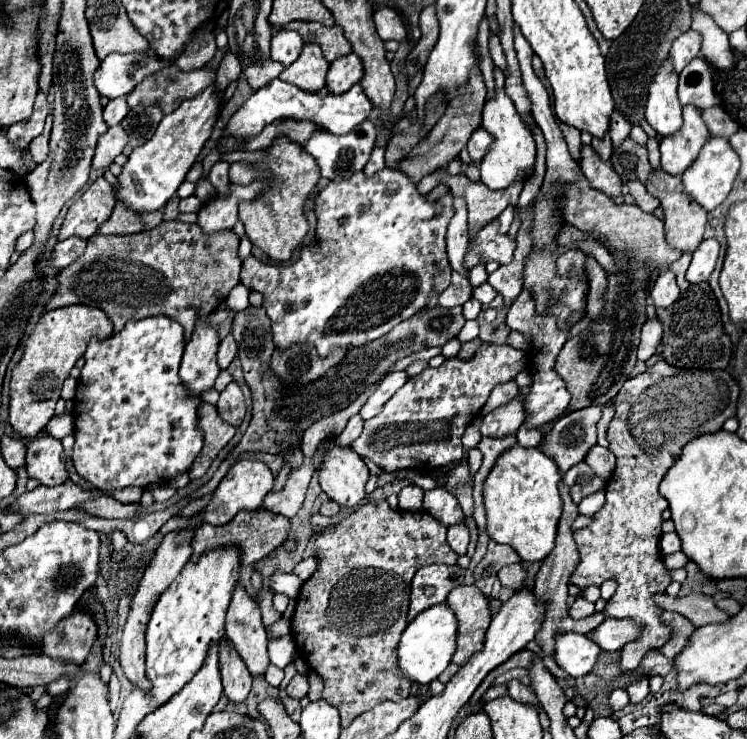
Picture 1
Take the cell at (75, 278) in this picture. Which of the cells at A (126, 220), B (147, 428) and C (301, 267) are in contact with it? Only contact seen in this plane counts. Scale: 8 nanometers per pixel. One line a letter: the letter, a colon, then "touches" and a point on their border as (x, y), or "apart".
A: touches (119, 234)
B: touches (153, 316)
C: touches (240, 271)

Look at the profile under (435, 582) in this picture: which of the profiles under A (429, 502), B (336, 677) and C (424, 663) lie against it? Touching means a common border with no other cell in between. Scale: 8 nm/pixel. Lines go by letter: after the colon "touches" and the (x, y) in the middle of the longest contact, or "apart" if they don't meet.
A: apart
B: touches (412, 579)
C: touches (426, 608)

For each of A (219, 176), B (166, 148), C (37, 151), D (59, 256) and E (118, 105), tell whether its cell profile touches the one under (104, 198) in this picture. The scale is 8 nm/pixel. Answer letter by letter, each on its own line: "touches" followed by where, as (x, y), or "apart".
A: apart
B: touches (113, 195)
C: apart
D: touches (73, 236)
E: apart

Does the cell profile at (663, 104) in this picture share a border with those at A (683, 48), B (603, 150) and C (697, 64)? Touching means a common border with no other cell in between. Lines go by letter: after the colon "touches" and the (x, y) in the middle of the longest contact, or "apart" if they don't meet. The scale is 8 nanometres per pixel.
A: touches (670, 67)
B: apart
C: touches (677, 91)

